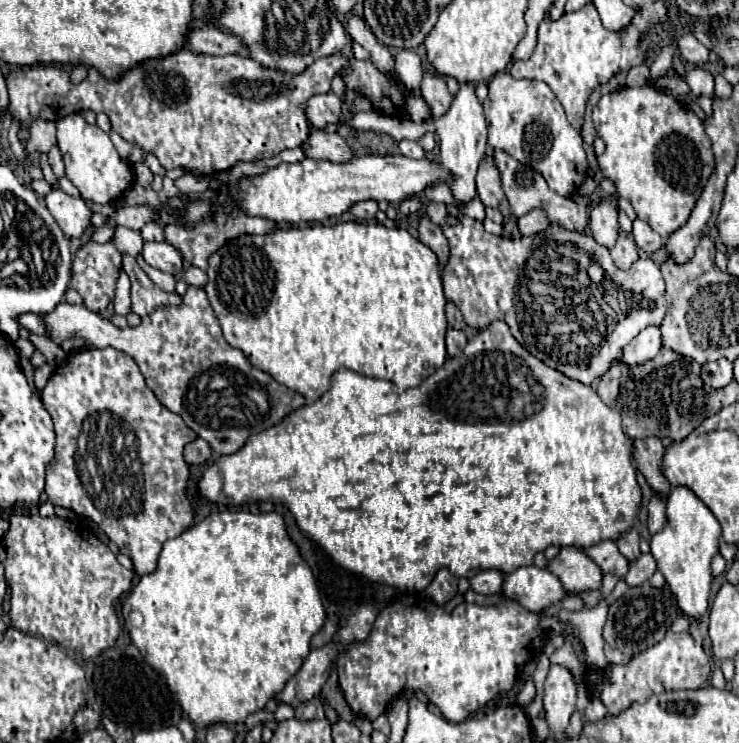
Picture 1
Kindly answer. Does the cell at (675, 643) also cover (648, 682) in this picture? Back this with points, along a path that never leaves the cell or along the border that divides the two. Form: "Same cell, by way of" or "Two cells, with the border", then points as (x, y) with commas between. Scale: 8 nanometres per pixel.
Same cell, by way of (652, 664)

